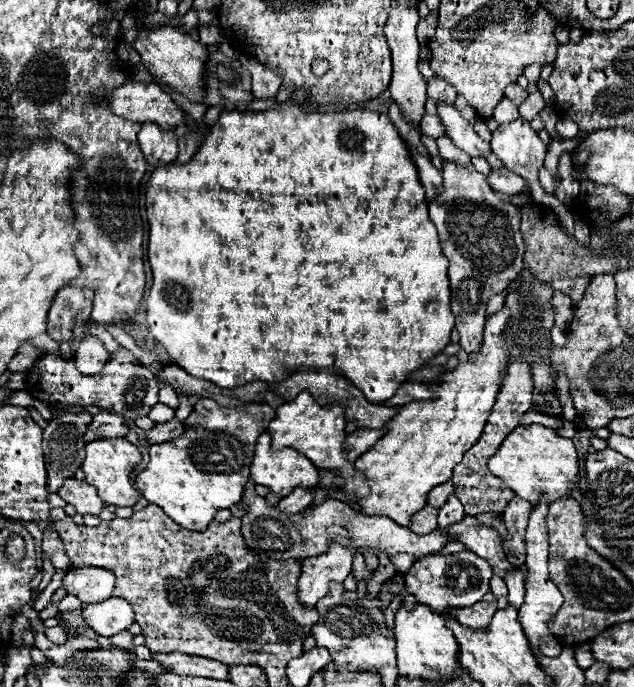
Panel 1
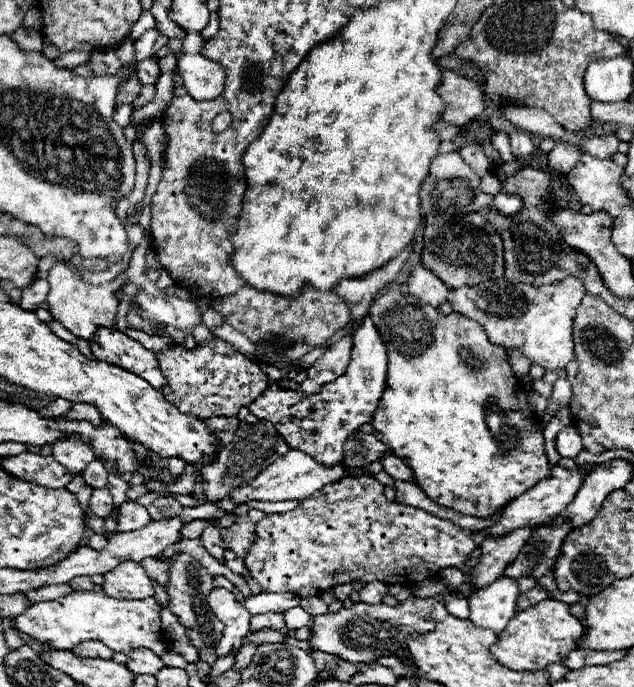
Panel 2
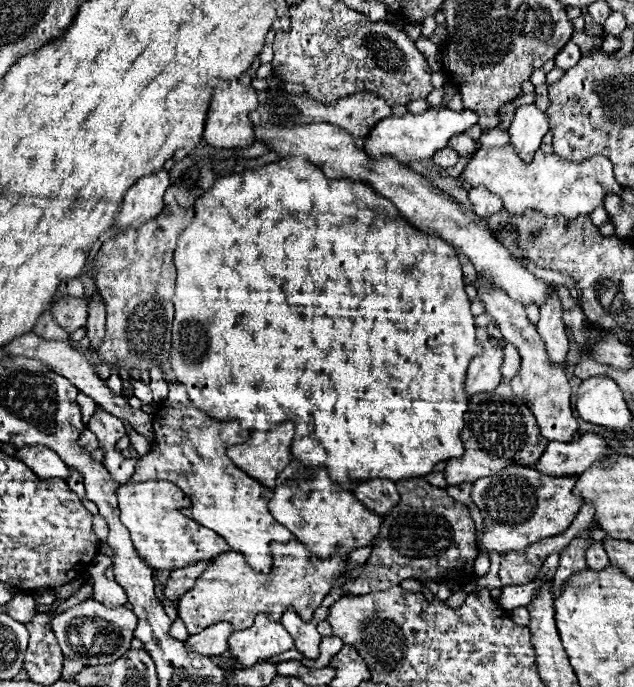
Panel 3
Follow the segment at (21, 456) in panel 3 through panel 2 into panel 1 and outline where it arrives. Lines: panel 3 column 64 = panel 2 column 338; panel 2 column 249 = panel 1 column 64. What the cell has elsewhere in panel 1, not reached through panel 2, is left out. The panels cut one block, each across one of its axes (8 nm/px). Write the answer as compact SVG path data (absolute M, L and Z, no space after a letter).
M74 478L64 482L64 486L58 490L58 496L64 498L66 504L72 504L80 514L100 514L104 508L104 502L96 496L96 488Z

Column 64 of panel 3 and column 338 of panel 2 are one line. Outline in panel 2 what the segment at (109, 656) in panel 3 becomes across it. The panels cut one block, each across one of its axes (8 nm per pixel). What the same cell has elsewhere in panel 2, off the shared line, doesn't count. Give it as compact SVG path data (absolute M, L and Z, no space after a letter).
M410 596L398 606L388 606L384 602L380 604L356 602L352 608L340 608L338 612L326 612L320 616L310 616L308 612L304 612L304 608L296 606L296 608L284 610L282 614L284 614L284 624L288 630L312 626L308 644L314 650L334 654L350 664L360 664L360 662L374 662L376 658L382 658L382 656L394 656L394 652L404 644L408 634L430 632L436 622L448 616L448 610L444 608L444 602L438 596L434 598Z

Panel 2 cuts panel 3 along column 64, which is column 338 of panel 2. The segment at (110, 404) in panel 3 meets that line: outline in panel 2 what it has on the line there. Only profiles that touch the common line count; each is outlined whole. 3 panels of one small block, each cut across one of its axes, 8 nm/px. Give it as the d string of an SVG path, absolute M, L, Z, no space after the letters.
M344 336L338 342L334 342L330 346L330 350L318 358L312 368L306 372L306 376L318 384L328 384L334 382L336 378L340 378L348 364L350 364L350 350L352 350L352 338Z

